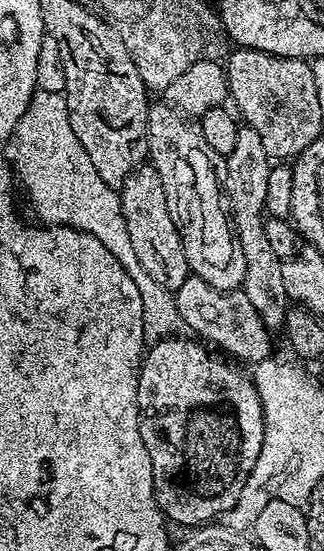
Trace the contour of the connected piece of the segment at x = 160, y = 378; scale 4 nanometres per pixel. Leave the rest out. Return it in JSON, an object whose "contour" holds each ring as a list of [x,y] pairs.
{"contour":[[[179,338],[154,341],[146,349],[143,362],[139,365],[139,381],[137,382],[139,429],[141,430],[141,442],[145,442],[145,450],[149,450],[149,462],[153,466],[153,490],[155,491],[155,501],[159,503],[159,511],[172,525],[191,524],[187,526],[203,526],[216,518],[222,517],[223,513],[235,505],[237,498],[241,498],[241,490],[247,485],[247,479],[261,454],[261,446],[265,438],[263,407],[261,406],[261,398],[255,389],[255,383],[244,373],[242,376],[234,368],[236,365],[230,359],[224,358],[218,351],[212,350],[206,343],[200,342],[198,339],[175,339]]]}

